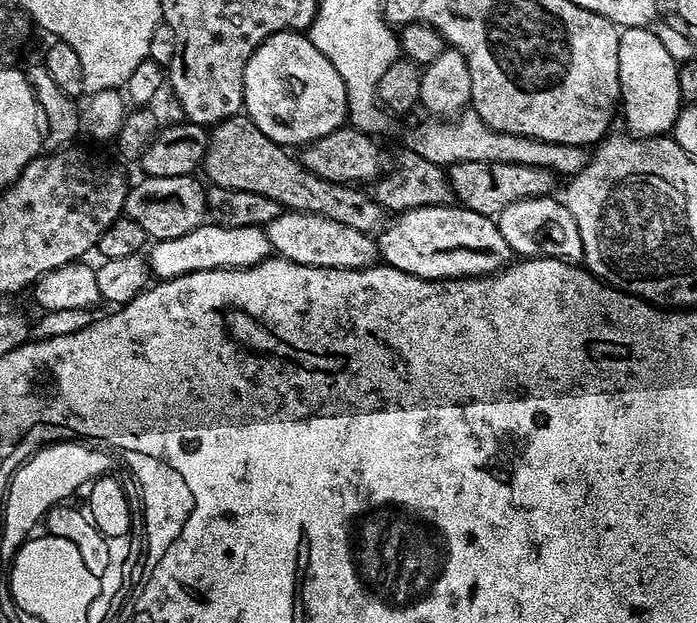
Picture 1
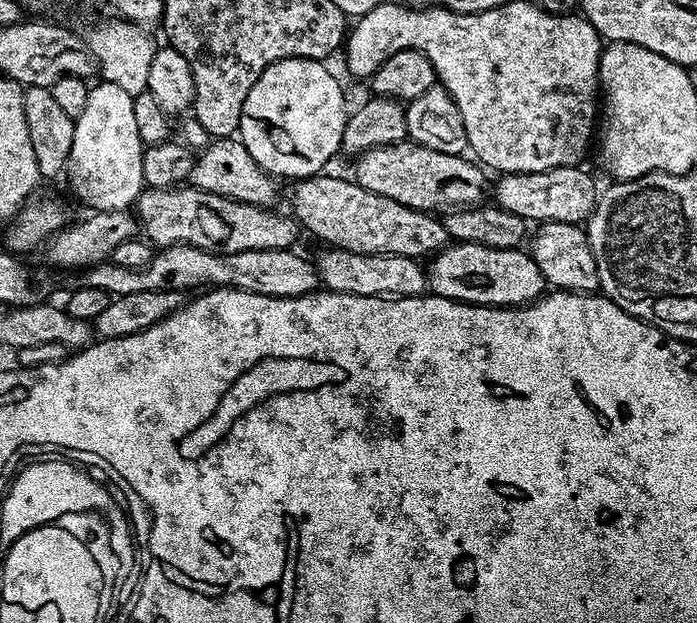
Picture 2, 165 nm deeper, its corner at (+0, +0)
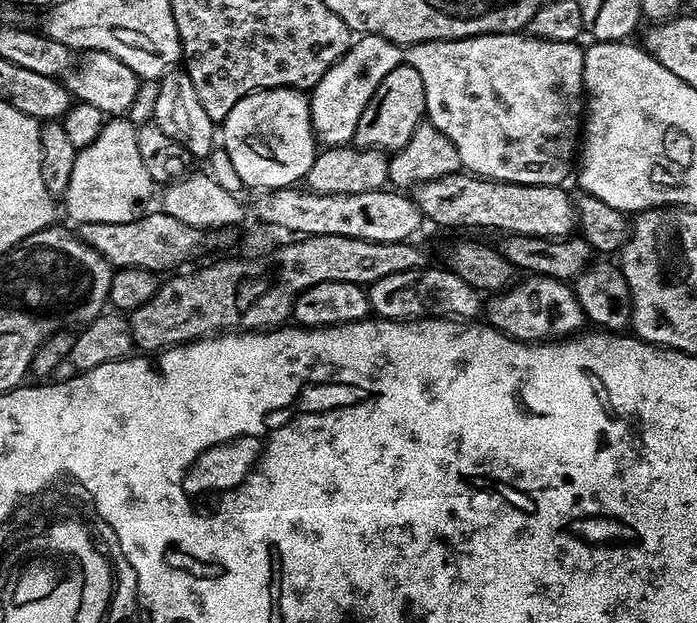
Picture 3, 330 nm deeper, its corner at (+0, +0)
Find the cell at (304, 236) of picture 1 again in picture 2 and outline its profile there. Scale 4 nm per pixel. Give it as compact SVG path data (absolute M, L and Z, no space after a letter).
M325 247L314 263L320 283L327 291L363 296L423 296L426 292L426 268L420 260L386 254L354 254L350 250Z

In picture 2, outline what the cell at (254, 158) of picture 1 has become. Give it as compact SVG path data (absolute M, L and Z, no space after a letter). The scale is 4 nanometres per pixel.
M317 174L297 179L292 188L291 215L298 221L301 229L321 240L321 245L330 248L350 250L354 254L386 254L387 256L405 256L411 260L431 258L437 252L448 247L450 237L443 219L439 215L423 212L410 206L402 206L402 202L394 202L394 198L386 198L366 190L355 179L343 180L340 176Z

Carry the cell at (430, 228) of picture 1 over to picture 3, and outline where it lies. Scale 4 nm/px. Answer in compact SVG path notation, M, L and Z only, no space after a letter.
M535 274L522 280L502 292L495 293L489 299L492 300L489 304L487 301L487 323L491 327L525 342L551 342L571 338L583 329L580 327L586 324L586 317L571 283Z

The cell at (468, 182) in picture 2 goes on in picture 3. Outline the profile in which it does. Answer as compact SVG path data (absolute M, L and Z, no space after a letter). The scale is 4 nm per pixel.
M461 170L416 185L414 199L425 221L433 220L444 228L497 228L500 234L567 238L577 231L578 217L575 199L571 195L568 197L564 190L554 184L507 184L501 180L485 180Z

